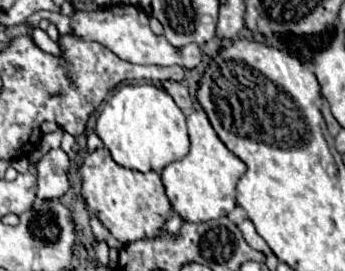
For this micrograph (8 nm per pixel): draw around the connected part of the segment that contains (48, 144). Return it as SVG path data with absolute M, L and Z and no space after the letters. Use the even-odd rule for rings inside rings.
M59 127L58 131L44 134L39 144L39 151L44 155L51 149L59 148L63 137L64 129Z

